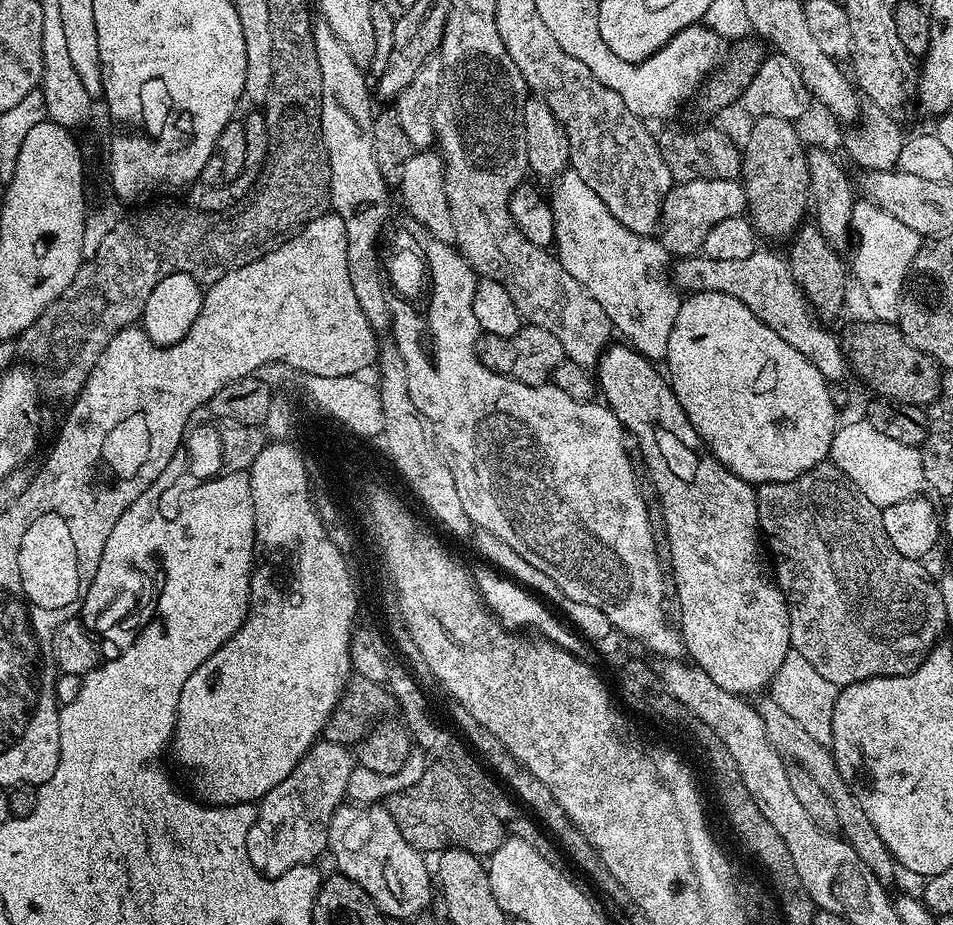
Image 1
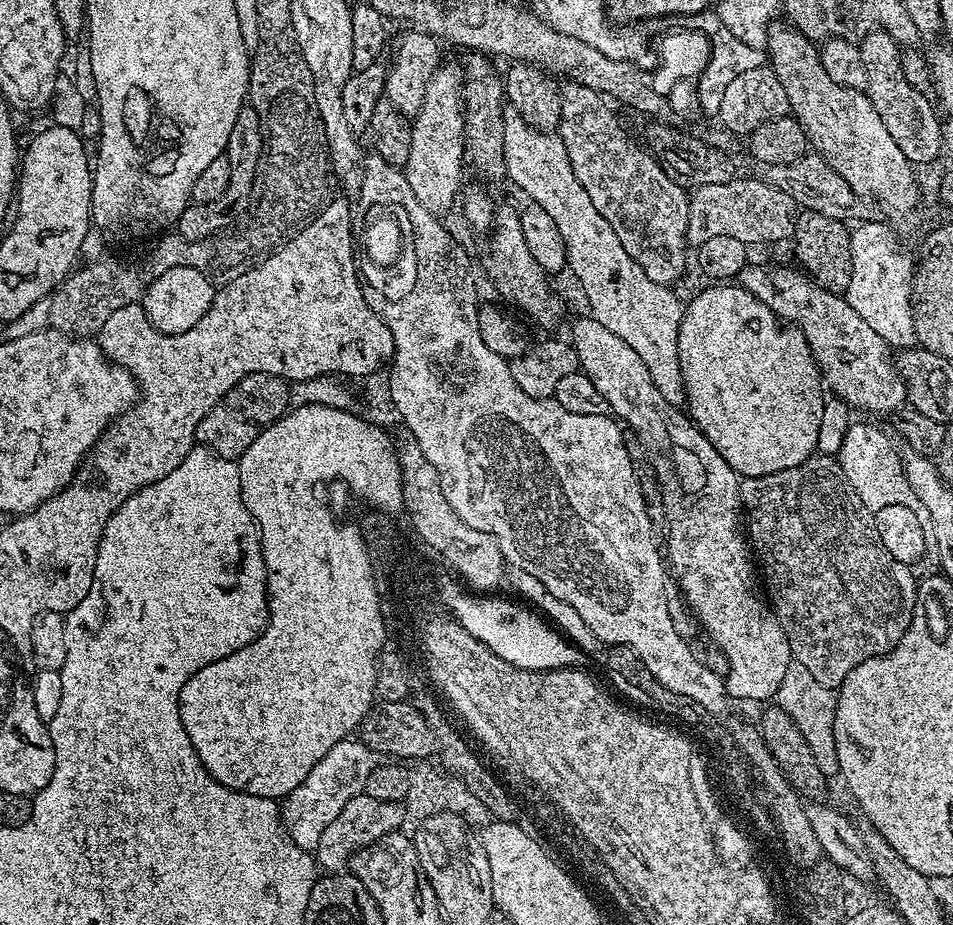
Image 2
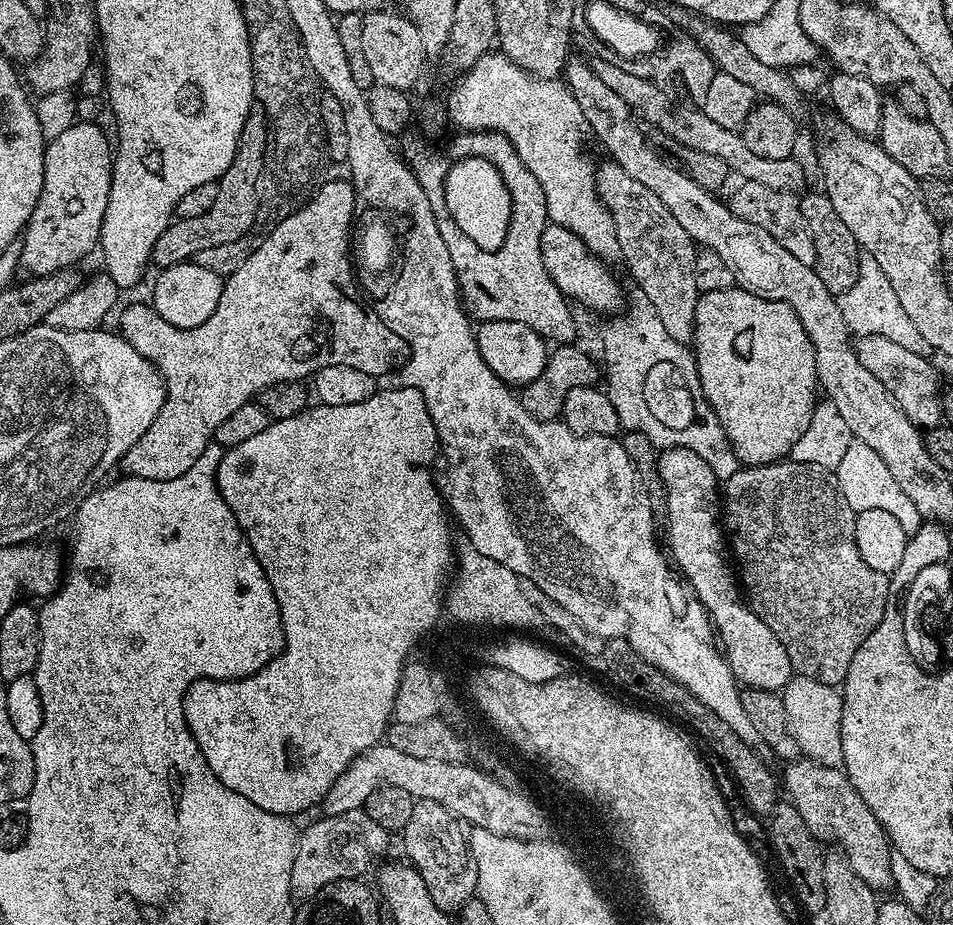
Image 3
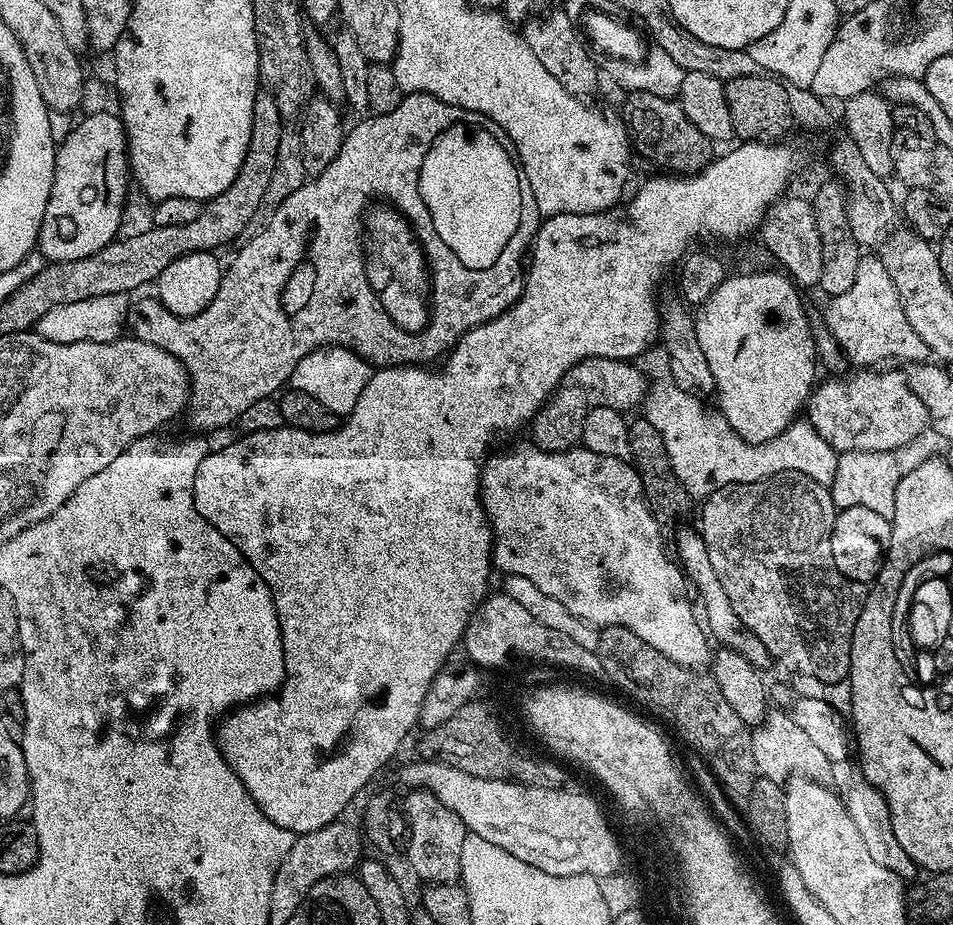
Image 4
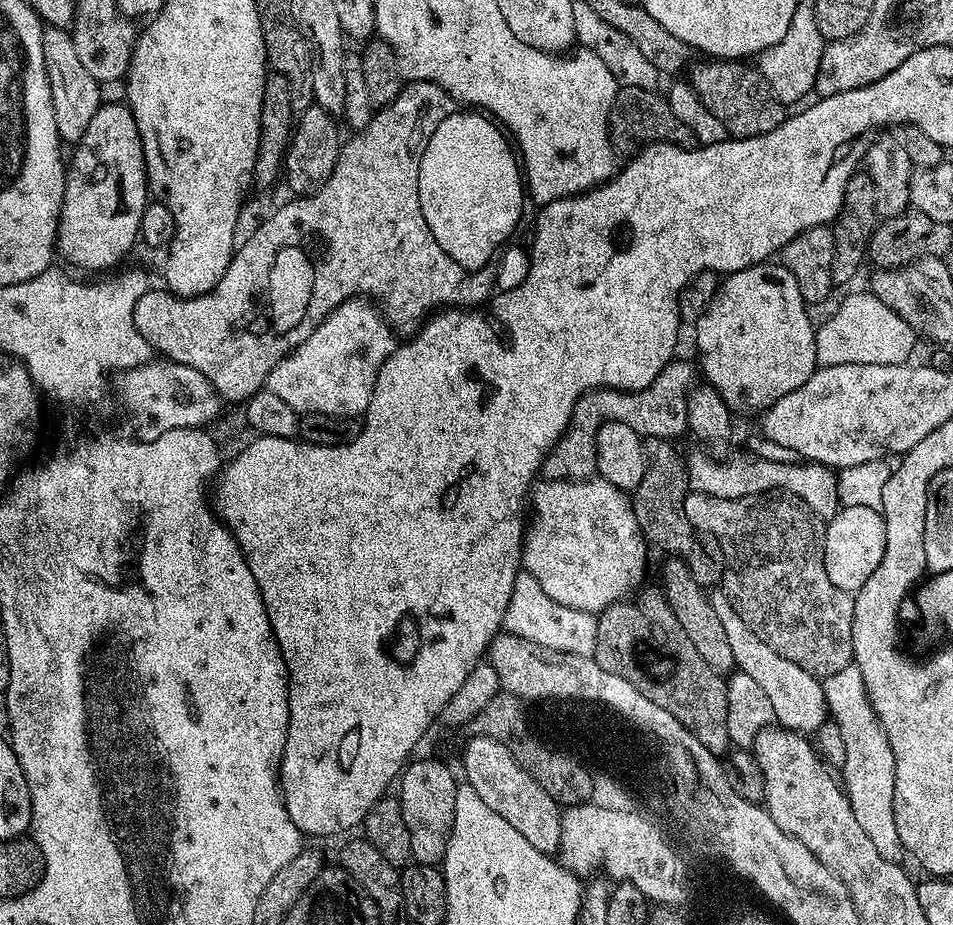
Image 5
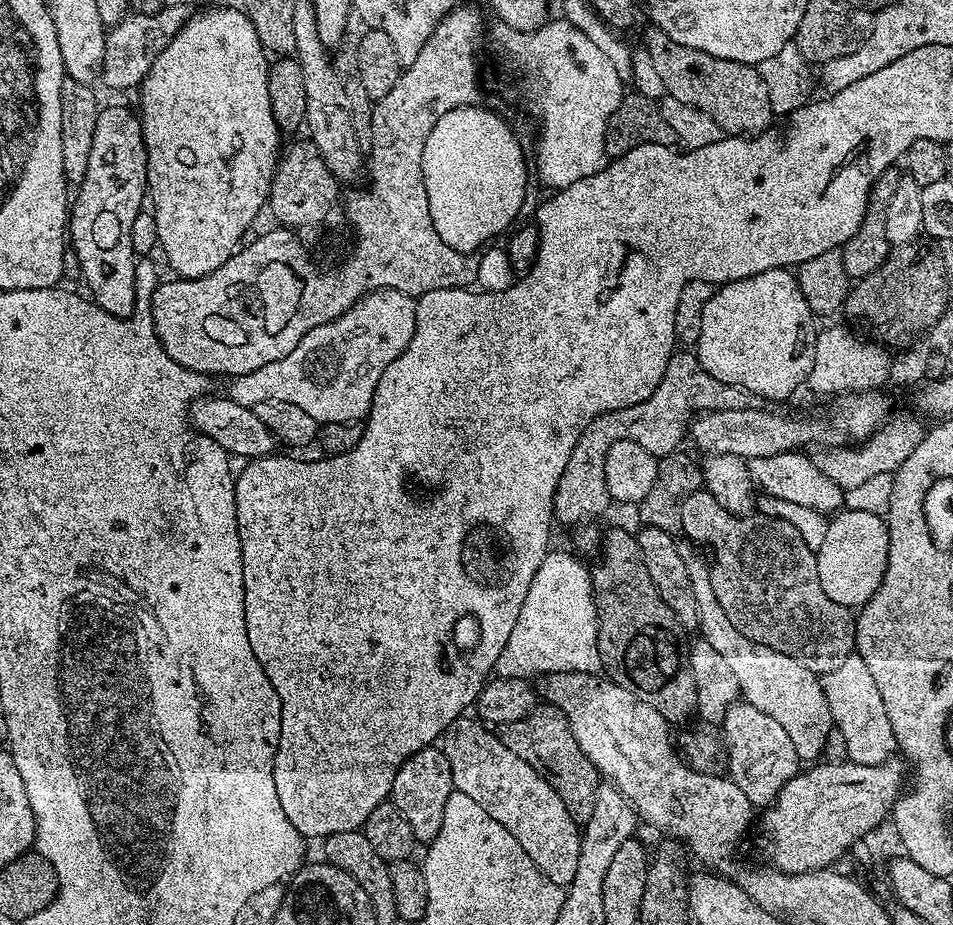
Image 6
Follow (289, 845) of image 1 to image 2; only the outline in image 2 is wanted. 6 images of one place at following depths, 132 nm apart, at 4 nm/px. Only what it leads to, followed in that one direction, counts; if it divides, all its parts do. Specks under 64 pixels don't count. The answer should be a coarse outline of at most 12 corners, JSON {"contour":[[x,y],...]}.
{"contour":[[358,738],[338,742],[280,816],[300,848],[361,795],[378,757]]}

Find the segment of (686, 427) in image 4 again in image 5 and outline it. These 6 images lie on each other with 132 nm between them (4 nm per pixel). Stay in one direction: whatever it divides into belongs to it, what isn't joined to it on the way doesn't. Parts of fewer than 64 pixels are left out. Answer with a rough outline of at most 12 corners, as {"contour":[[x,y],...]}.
{"contour":[[748,450],[686,460],[691,491],[714,498],[793,492],[825,522],[841,509],[837,473]]}

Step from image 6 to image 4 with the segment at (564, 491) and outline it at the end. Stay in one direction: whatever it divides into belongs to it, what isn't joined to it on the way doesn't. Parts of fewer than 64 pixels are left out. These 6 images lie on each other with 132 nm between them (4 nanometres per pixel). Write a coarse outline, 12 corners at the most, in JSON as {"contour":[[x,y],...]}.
{"contour":[[627,360],[566,373],[530,425],[531,443],[581,443],[592,408],[639,409],[650,380]]}

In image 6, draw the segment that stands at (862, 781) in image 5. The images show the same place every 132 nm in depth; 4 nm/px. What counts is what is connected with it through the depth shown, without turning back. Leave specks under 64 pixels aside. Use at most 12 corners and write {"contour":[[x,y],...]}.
{"contour":[[854,654],[822,681],[848,760],[897,751],[886,702]]}

